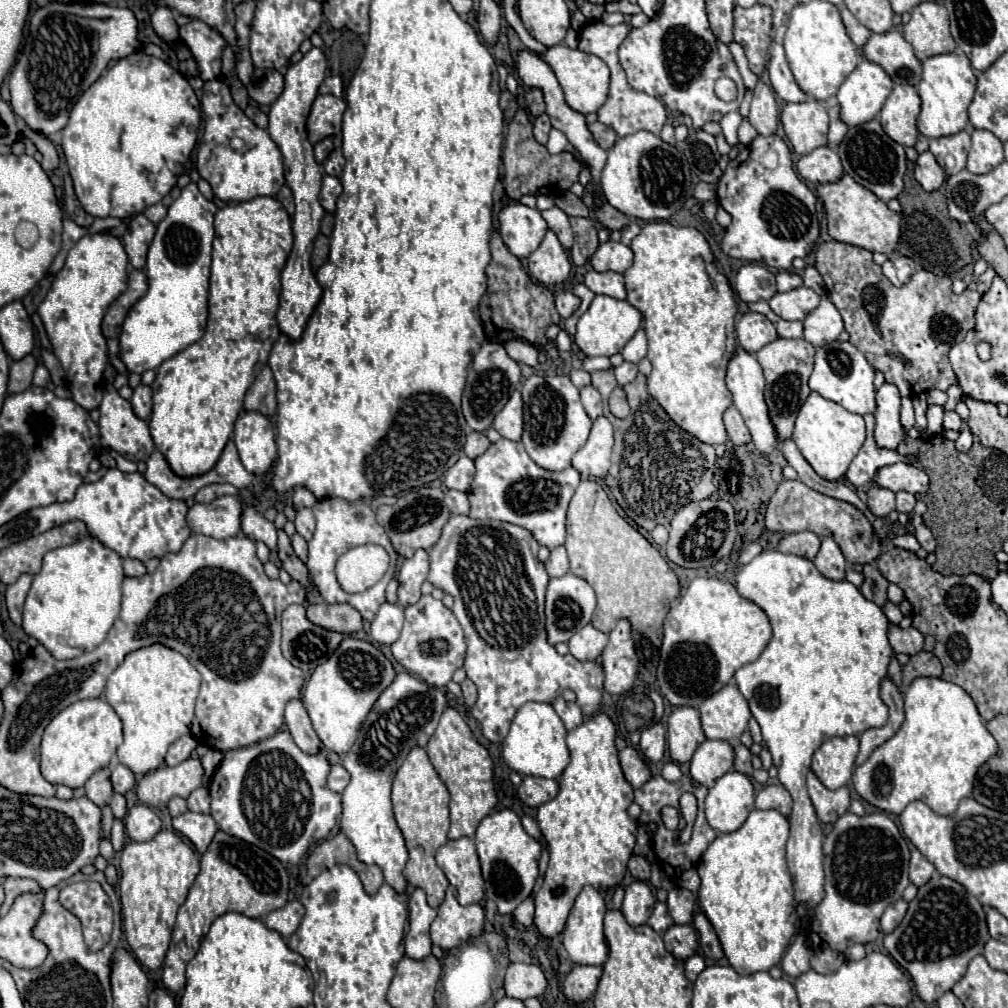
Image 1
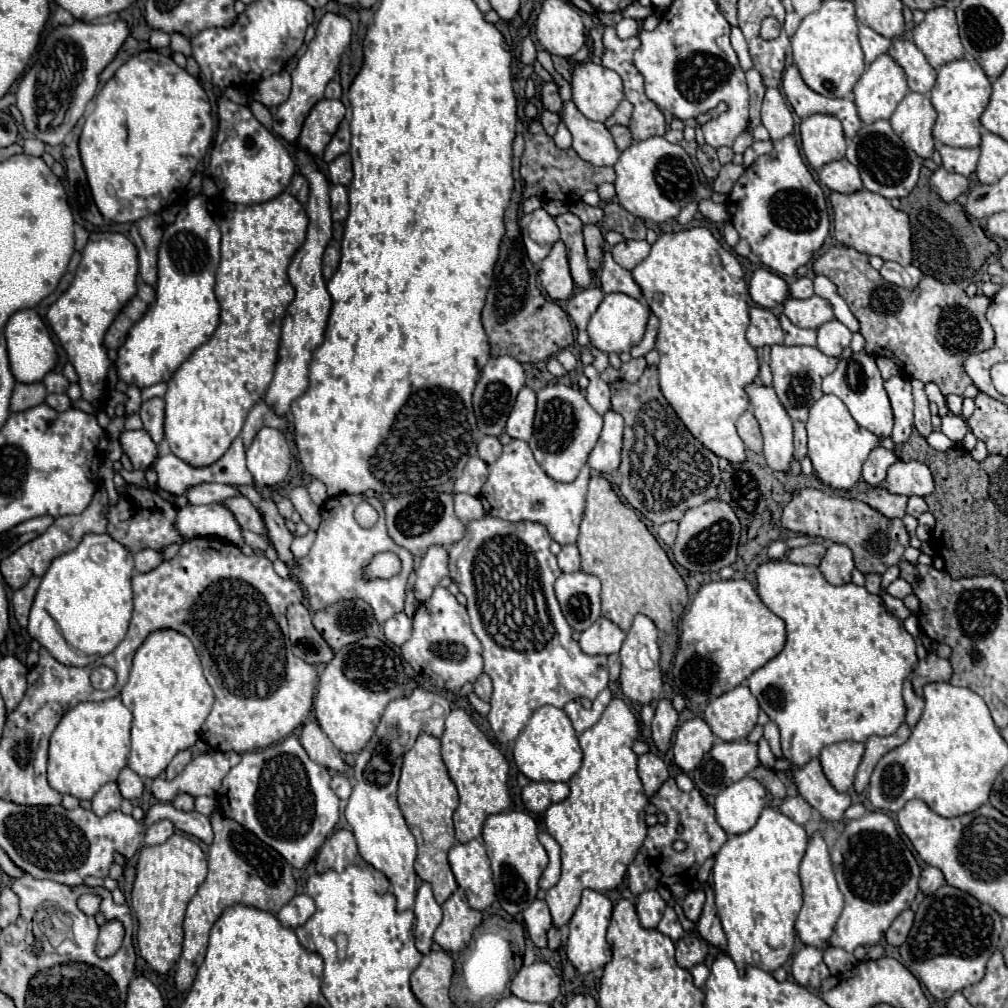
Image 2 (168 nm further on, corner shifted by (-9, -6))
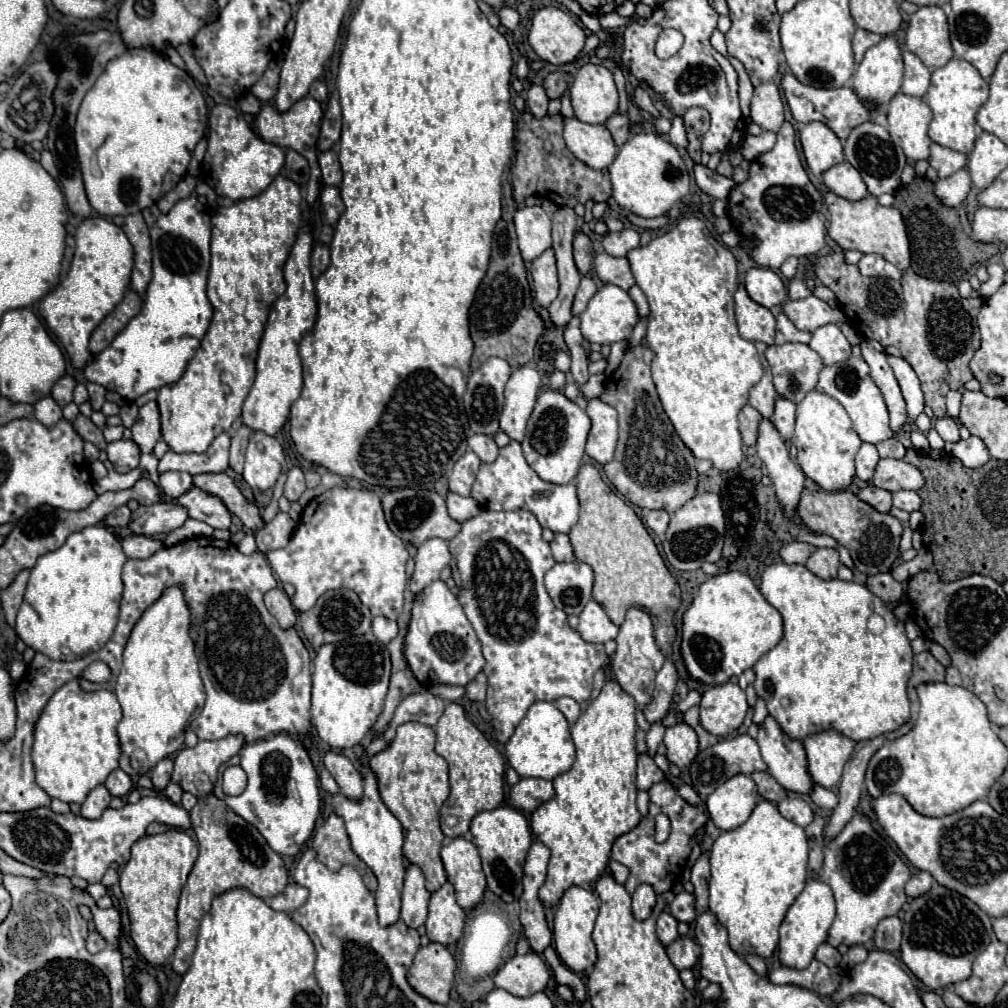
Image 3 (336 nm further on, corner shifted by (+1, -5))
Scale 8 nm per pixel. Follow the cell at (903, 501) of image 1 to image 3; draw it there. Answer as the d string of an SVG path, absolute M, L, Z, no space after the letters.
M897 491L893 493L893 507L903 511L917 511L921 507L921 499L915 491Z

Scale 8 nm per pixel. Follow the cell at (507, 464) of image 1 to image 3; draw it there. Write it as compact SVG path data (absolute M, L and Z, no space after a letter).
M511 441L507 447L499 451L499 457L493 463L483 463L477 479L471 489L471 497L477 499L483 507L493 511L515 511L527 509L531 511L543 527L549 527L553 533L569 533L569 529L579 519L579 499L573 483L553 485L543 481L527 463L517 441Z

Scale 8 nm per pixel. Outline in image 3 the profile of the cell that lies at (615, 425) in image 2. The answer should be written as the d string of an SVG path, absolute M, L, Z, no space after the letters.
M589 399L585 411L591 417L585 453L599 465L605 465L613 459L617 445L617 411L601 399Z

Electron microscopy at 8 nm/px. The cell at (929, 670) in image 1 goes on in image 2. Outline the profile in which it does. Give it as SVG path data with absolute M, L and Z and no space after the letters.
M929 652L925 660L917 664L911 674L911 684L917 696L923 694L923 686L929 682L947 682L951 678L951 664L945 658L939 658L935 652Z

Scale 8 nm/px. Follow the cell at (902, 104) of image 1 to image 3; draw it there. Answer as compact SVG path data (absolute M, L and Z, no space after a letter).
M897 93L887 111L889 135L895 145L903 149L907 159L919 161L929 157L931 139L927 135L927 127L931 123L933 111L929 109L925 99L909 97L905 93Z

